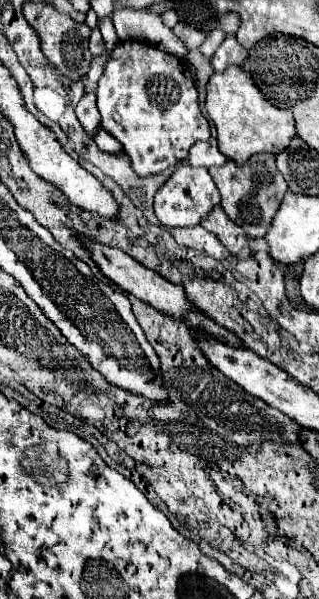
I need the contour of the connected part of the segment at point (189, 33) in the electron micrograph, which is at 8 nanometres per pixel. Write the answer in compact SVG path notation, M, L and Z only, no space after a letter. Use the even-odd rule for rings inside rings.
M179 22L173 27L173 31L175 31L175 35L177 35L179 39L183 39L183 43L185 43L189 49L200 47L206 38L206 33L192 28L186 23Z

